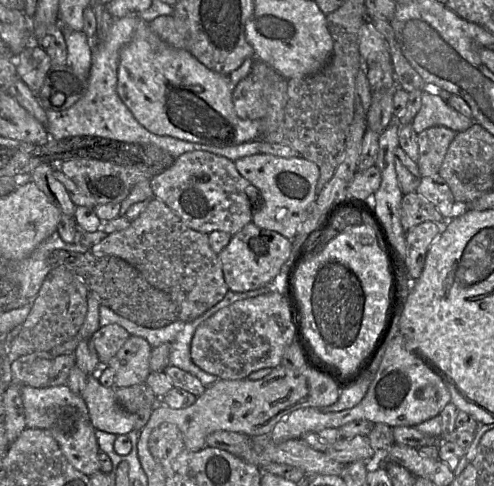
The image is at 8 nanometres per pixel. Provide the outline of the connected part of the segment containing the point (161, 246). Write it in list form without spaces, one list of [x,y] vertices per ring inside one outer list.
[[[156,197],[150,200],[147,208],[140,214],[137,219],[132,221],[130,226],[128,226],[126,229],[123,229],[119,232],[113,232],[111,234],[103,234],[100,229],[99,238],[90,245],[90,251],[98,256],[111,255],[119,257],[134,266],[152,286],[163,290],[172,296],[178,306],[178,319],[183,322],[192,322],[203,315],[207,310],[220,302],[229,291],[224,280],[223,271],[218,259],[218,255],[211,249],[208,234],[198,232],[186,226],[182,220],[162,200]]]

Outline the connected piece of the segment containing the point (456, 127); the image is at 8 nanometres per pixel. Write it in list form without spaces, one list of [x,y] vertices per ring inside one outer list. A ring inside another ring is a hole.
[[[422,91],[422,105],[413,118],[411,125],[417,134],[431,127],[446,127],[455,132],[462,132],[474,124],[472,118],[467,118],[453,108],[439,95]]]

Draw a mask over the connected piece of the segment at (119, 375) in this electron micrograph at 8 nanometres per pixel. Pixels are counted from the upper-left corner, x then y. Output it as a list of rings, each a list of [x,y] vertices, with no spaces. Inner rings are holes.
[[[130,335],[122,348],[110,359],[107,366],[115,373],[115,387],[129,387],[145,383],[150,370],[152,347],[140,337]]]

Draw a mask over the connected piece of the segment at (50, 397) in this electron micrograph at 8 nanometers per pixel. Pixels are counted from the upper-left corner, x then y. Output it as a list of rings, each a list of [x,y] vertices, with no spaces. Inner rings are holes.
[[[22,385],[21,397],[25,412],[25,425],[28,428],[49,429],[55,419],[55,409],[60,406],[74,406],[83,416],[89,417],[88,407],[79,395],[74,394],[67,385],[34,388],[28,385]]]

